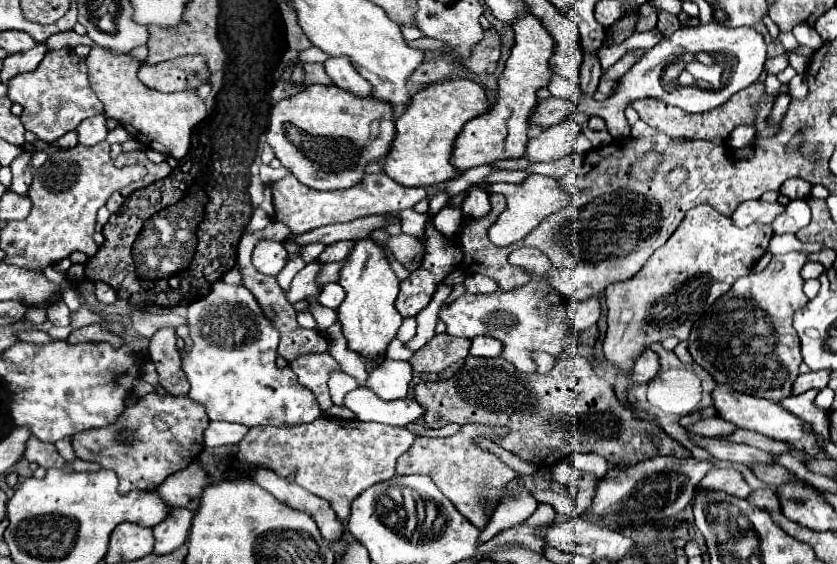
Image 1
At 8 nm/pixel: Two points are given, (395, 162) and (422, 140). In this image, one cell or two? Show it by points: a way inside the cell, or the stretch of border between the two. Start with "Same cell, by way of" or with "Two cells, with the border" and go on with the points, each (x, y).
Same cell, by way of (396, 165)

